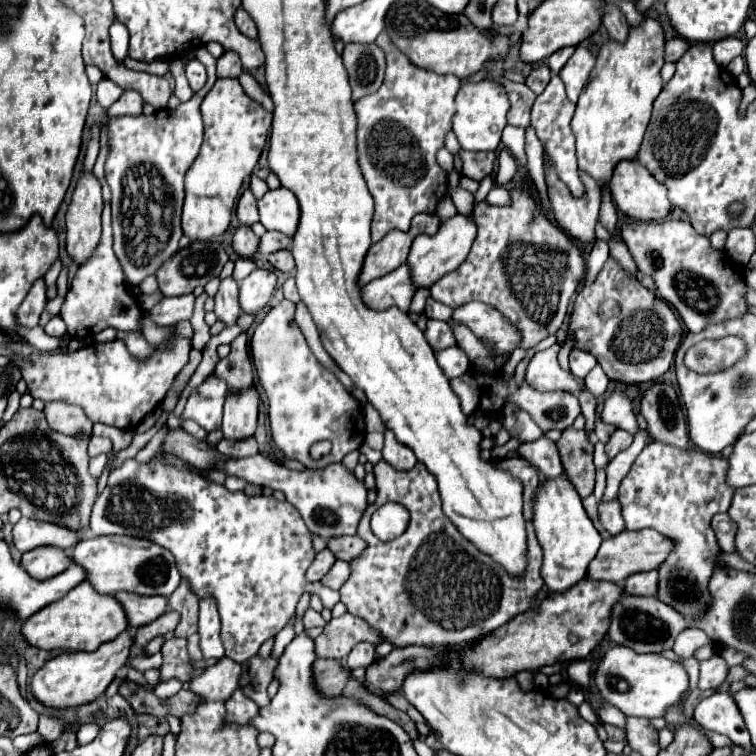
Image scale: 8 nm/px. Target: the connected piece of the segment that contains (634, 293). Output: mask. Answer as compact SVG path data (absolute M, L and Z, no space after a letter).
M613 257L605 261L597 279L579 291L569 321L569 331L573 333L573 349L579 347L595 355L607 377L623 383L627 381L649 383L659 379L671 367L675 351L679 349L683 339L683 325L677 313L659 295L643 287L635 275L629 275Z

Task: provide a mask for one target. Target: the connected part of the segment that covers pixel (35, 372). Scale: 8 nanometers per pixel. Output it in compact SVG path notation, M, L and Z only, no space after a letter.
M177 337L167 349L157 349L147 359L139 361L129 353L123 341L109 341L109 343L93 341L93 345L89 345L87 349L81 349L79 353L63 353L63 355L61 353L33 353L29 357L13 357L13 361L21 367L29 393L35 399L41 399L45 403L65 401L69 405L79 405L93 423L105 423L105 425L131 431L143 421L145 415L153 413L161 405L163 395L167 395L167 389L173 385L179 371L187 365L189 351L191 351L191 339Z

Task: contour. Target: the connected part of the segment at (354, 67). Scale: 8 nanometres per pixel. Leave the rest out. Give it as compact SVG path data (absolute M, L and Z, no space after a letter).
M375 43L345 45L343 63L349 73L353 101L375 93L381 87L385 75L385 55Z

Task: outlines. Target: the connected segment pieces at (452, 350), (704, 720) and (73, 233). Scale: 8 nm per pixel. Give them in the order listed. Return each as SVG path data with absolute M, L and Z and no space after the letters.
M449 347L449 349L443 349L443 351L435 351L435 357L437 357L441 369L447 373L449 379L461 377L471 367L469 357L459 347Z
M713 693L695 707L695 721L715 733L727 735L735 745L753 749L741 713L729 693Z
M81 173L67 207L67 253L83 265L101 237L101 183L95 173Z

